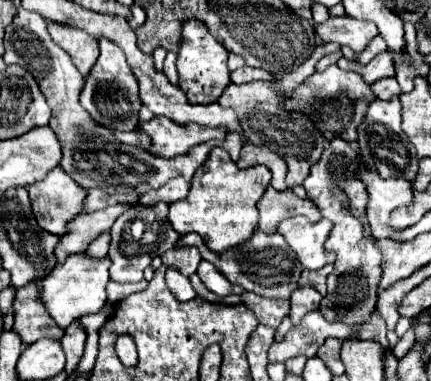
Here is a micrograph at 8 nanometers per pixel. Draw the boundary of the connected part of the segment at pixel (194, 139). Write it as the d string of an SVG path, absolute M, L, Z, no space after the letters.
M154 116L150 122L140 122L134 132L148 134L148 154L158 158L174 158L186 154L196 144L208 142L212 138L222 140L226 136L224 128L204 128L198 124L180 126L164 116Z

